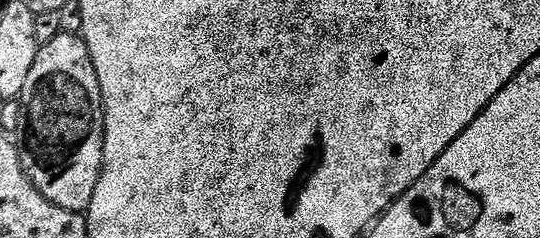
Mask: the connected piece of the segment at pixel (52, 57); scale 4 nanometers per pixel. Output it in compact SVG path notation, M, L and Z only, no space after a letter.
M60 33L40 47L18 100L23 119L17 143L25 174L49 202L86 213L103 169L103 99L92 56L80 35Z

